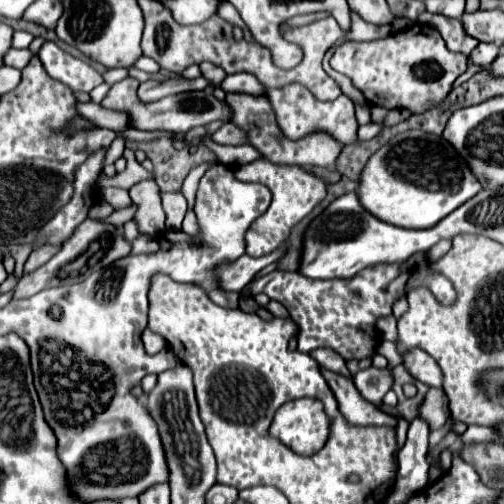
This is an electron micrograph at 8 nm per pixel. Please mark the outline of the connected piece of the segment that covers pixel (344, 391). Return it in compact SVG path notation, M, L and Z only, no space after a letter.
M321 368L329 388L333 390L337 402L339 402L339 412L351 426L389 426L397 428L397 418L391 414L385 414L379 410L375 404L367 402L359 390L353 386L351 378L333 374L325 368Z

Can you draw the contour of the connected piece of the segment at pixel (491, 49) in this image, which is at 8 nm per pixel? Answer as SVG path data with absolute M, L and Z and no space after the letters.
M481 42L479 48L475 48L475 52L471 54L471 60L473 64L489 66L497 56L499 56L499 46L495 42Z

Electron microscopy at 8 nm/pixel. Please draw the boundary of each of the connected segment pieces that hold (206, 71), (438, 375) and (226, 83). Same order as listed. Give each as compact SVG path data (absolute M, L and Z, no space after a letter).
M201 62L199 68L201 68L201 76L203 76L203 78L213 78L215 88L219 88L219 80L223 80L223 78L227 76L219 66L215 66L215 64L211 64L211 62Z
M407 354L407 356L403 356L403 364L407 366L407 370L411 372L413 378L425 382L427 386L433 386L433 388L443 386L441 384L443 372L431 356L427 356L427 354Z
M231 74L221 82L225 92L247 92L247 94L265 94L265 86L253 74Z

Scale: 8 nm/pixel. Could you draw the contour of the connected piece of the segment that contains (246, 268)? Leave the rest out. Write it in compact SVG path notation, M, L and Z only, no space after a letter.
M281 247L274 252L254 258L243 254L237 262L233 264L225 264L217 270L217 276L219 276L219 282L221 282L221 288L223 290L235 290L235 292L241 292L253 278L257 272L261 272L265 266L277 262L284 256L287 248Z

